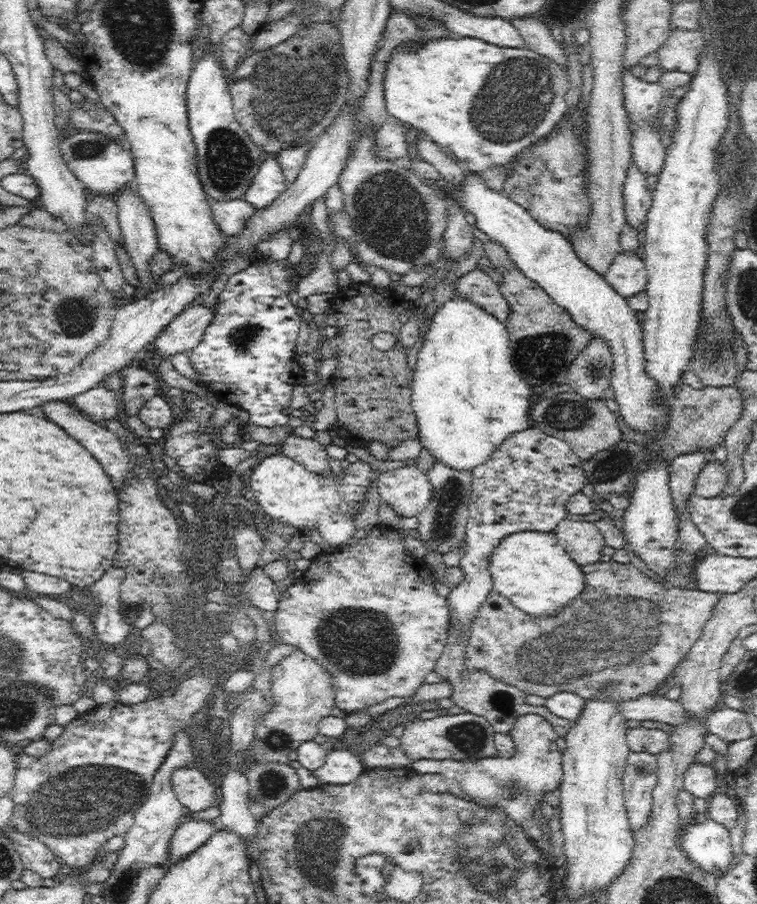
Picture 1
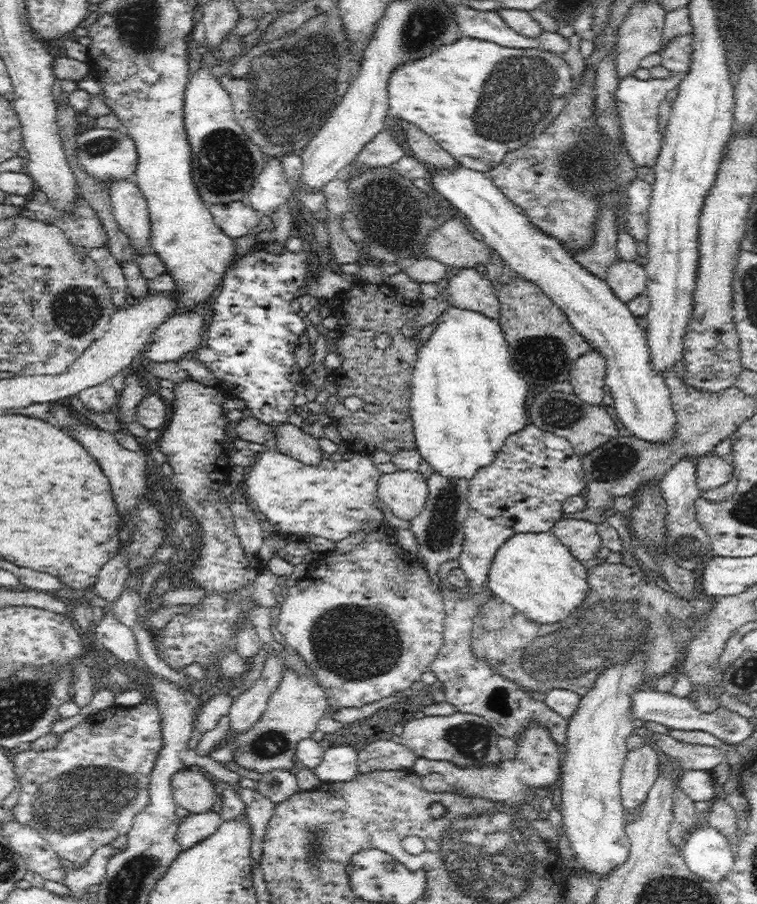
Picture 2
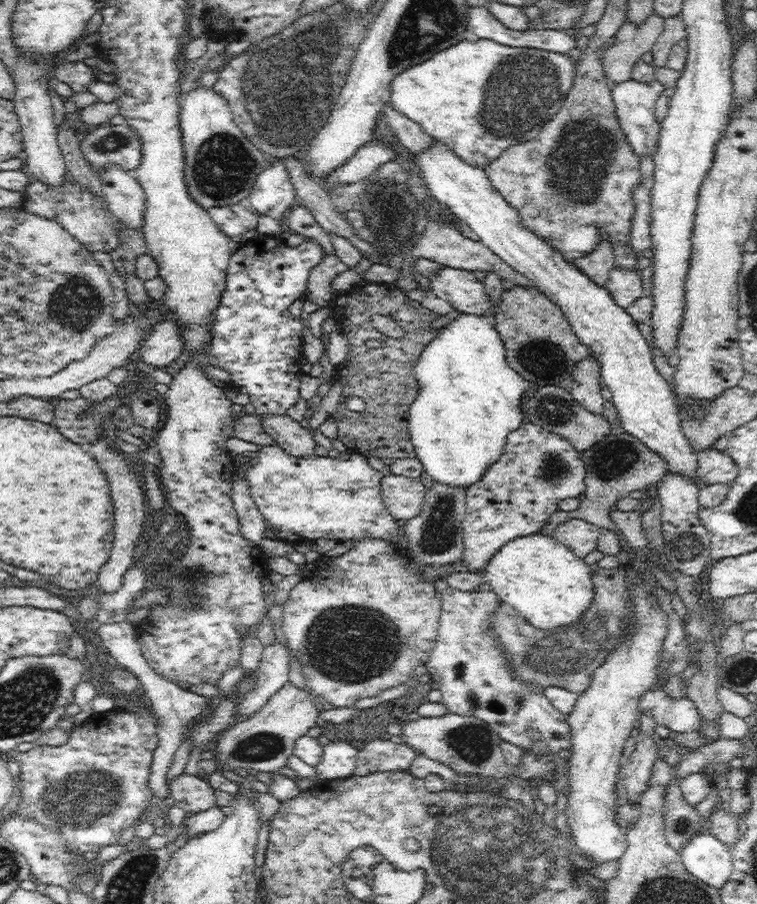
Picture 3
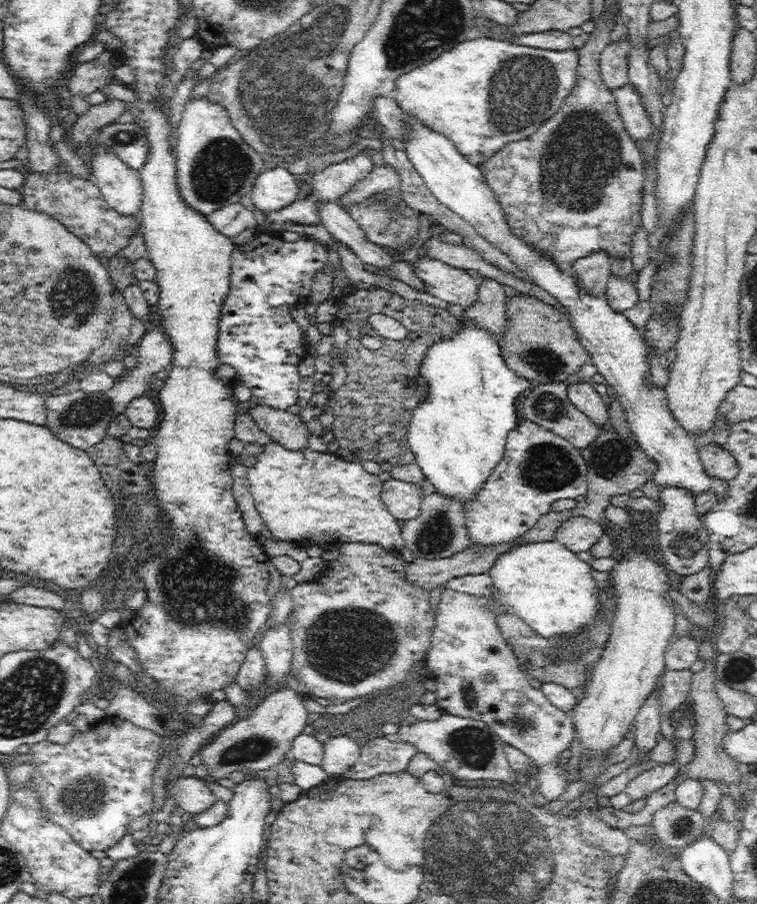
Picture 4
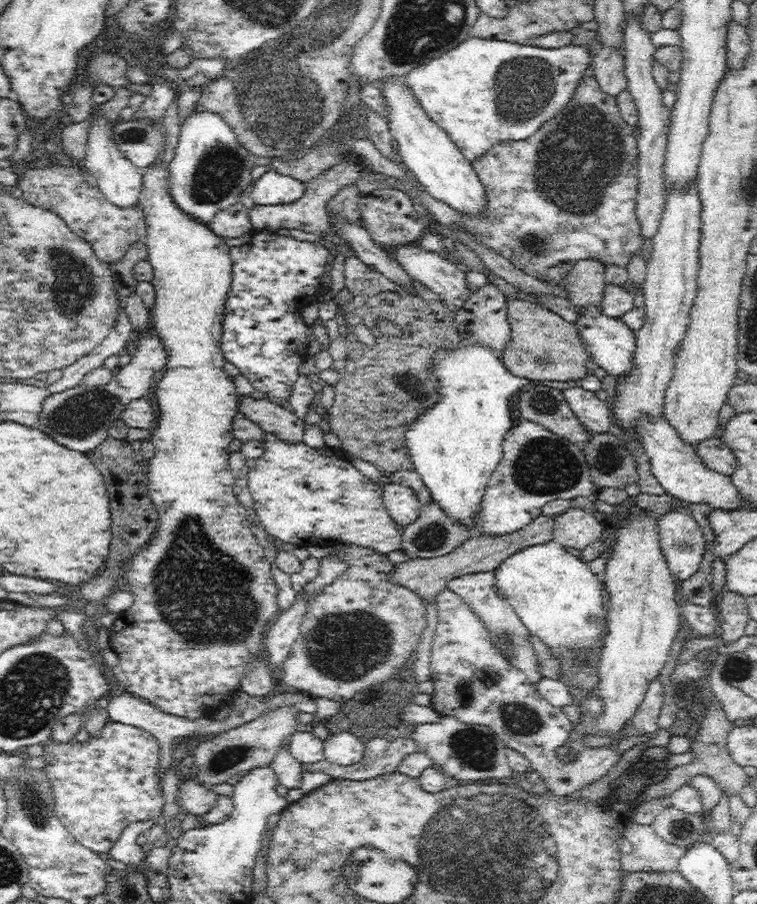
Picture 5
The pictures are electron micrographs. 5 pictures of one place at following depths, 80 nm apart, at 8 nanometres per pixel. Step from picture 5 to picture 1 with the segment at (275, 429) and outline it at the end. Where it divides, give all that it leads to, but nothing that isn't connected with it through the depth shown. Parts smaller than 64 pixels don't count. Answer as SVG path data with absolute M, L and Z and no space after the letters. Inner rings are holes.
M293 431L282 440L279 452L298 461L304 468L316 474L328 474L330 464L323 445L312 438L294 435Z

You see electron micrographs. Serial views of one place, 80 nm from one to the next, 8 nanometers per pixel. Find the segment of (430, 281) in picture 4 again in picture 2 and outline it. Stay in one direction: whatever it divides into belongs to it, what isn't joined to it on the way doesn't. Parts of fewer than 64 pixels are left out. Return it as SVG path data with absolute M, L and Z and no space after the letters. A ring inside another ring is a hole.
M474 267L458 271L442 292L451 306L482 313L491 319L498 320L500 316L500 299L496 285L490 282L486 273L480 274Z

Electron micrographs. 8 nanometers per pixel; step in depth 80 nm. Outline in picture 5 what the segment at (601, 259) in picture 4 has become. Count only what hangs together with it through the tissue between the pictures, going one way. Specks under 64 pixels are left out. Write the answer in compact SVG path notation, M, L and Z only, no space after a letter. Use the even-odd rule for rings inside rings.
M596 259L579 260L564 278L568 301L574 306L600 305L604 298L605 267Z

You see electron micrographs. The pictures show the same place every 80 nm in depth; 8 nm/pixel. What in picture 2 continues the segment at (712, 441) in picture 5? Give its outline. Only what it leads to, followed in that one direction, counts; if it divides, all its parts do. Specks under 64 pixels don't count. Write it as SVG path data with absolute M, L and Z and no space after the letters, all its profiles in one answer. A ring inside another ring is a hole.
M709 453L696 457L697 485L700 491L708 492L726 484L733 476L736 468L729 457L720 457Z

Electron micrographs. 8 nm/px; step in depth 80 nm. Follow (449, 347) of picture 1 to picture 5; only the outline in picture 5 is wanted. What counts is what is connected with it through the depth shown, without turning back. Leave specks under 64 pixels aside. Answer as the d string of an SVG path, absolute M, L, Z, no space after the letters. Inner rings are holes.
M466 340L455 349L437 350L433 354L433 373L438 383L438 402L409 426L406 444L432 499L447 516L478 535L479 506L491 474L502 460L506 432L512 428L508 398L531 380L514 376L490 347Z

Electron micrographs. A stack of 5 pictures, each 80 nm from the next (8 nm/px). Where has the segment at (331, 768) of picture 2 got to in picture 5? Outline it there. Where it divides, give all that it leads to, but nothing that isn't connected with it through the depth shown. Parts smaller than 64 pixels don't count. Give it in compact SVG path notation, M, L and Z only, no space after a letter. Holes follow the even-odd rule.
M350 732L330 735L323 742L325 759L342 766L357 763L364 756L364 749L365 744L360 741L360 737Z

